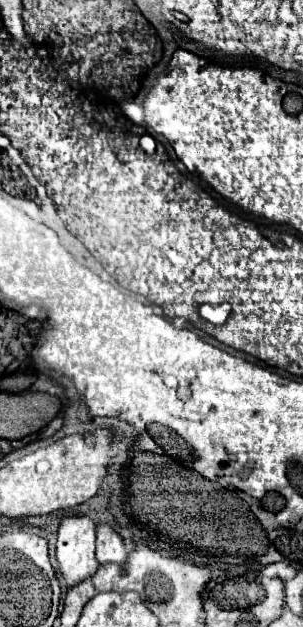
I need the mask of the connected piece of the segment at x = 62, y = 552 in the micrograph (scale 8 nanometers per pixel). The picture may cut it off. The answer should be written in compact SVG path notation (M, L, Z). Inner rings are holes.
M67 516L61 520L57 534L57 562L69 588L97 570L95 522L89 516Z

